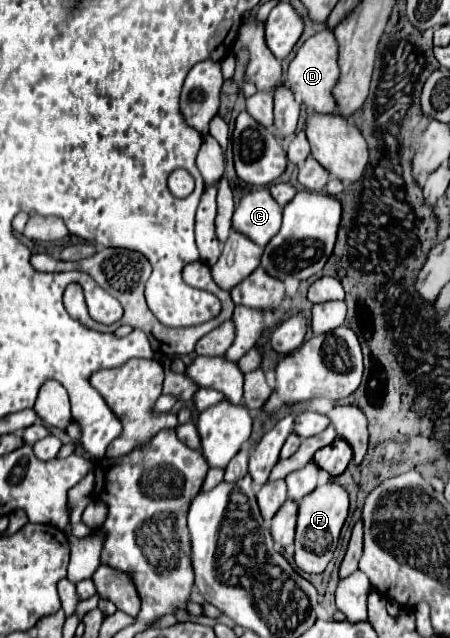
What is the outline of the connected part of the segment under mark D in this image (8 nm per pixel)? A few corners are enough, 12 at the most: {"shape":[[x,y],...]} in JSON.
{"shape":[[333,30],[303,42],[283,84],[333,114],[339,46]]}

